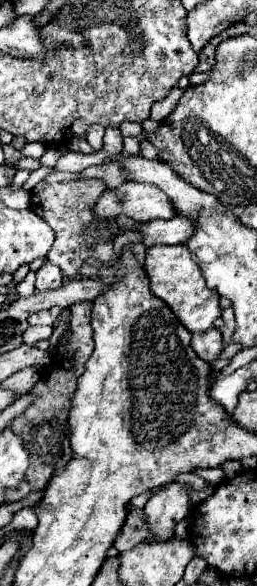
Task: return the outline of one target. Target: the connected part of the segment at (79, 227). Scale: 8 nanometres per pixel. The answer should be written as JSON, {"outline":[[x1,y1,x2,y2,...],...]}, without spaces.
{"outline":[[79,179,63,183,37,183,31,191,31,209,55,231,55,243,47,253,47,259,63,269,63,273,73,279,81,269,85,259,94,258,109,261,113,257,113,241,98,241,91,247,85,247,85,229,87,223,95,221,93,205,103,195,107,185,101,179]]}

